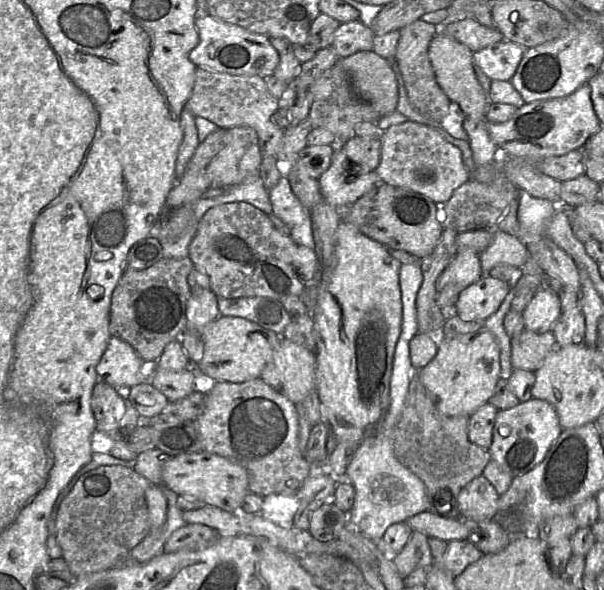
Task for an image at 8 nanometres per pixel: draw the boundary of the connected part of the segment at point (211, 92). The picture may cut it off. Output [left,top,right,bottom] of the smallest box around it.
[184,67,284,164]

